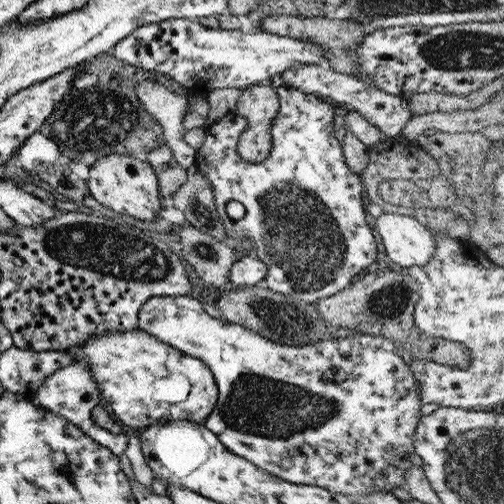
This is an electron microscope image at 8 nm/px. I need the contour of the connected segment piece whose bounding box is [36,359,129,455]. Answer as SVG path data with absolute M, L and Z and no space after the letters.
M84 359L74 361L72 364L50 374L43 381L42 386L37 388L36 392L37 404L44 410L69 420L91 439L94 439L102 447L110 449L116 455L120 455L126 450L129 438L125 433L120 435L112 434L112 432L108 432L108 430L98 426L94 422L91 412L98 402L100 402L101 392L96 379L92 376L91 368Z

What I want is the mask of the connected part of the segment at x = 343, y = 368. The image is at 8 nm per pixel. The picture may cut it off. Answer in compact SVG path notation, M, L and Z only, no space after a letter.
M156 296L150 298L136 316L138 330L147 332L155 339L161 340L164 344L173 346L188 356L202 360L212 371L216 379L219 395L214 410L202 424L204 429L210 429L218 441L228 451L253 462L258 468L271 472L274 476L291 482L292 484L318 486L325 488L331 493L354 494L357 498L362 494L373 492L391 492L394 487L403 486L406 488L407 474L412 468L411 454L415 452L415 428L421 422L420 408L422 406L419 397L417 380L413 376L409 364L402 359L398 352L397 345L389 338L358 333L354 337L326 338L314 344L304 346L286 346L268 340L257 332L247 329L239 324L228 323L223 319L216 319L203 310L202 299L188 296Z

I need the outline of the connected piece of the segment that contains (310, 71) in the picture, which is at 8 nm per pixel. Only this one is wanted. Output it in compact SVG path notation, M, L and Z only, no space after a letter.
M303 64L298 68L291 68L280 74L290 87L305 93L317 95L331 102L341 103L353 107L362 118L372 126L381 130L388 137L396 137L403 132L403 128L411 119L413 113L409 109L406 97L382 92L376 87L368 86L364 81L347 74L336 73L327 65Z

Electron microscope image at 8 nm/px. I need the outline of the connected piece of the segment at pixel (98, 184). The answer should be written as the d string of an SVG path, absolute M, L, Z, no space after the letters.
M102 156L92 168L90 168L90 178L87 182L88 191L92 198L96 198L102 206L126 214L128 218L140 218L142 222L158 220L158 210L161 206L161 196L157 174L154 173L151 165L140 162L132 156Z

